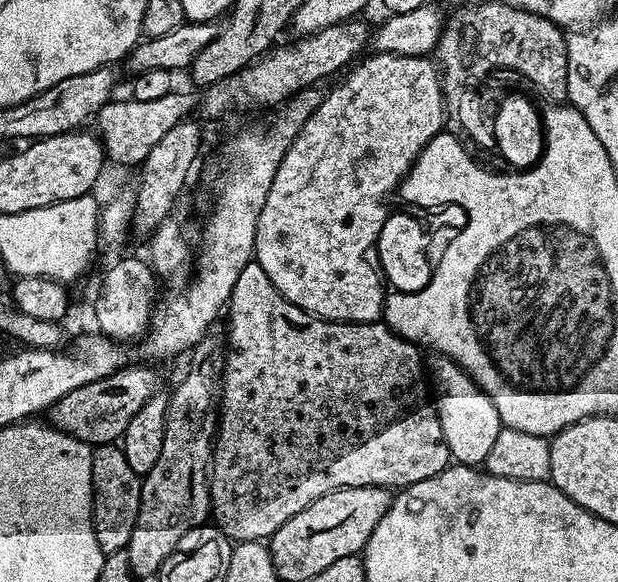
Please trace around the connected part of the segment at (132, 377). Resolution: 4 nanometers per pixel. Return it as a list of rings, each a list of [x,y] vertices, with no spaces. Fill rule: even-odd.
[[[124,366],[108,377],[92,381],[80,389],[72,389],[72,393],[64,393],[60,401],[48,408],[49,426],[87,445],[118,443],[132,417],[136,417],[146,402],[160,391],[158,375],[152,368],[134,366]]]

